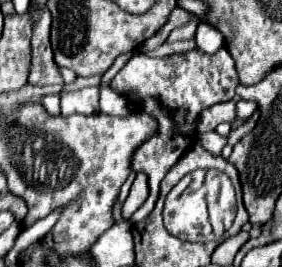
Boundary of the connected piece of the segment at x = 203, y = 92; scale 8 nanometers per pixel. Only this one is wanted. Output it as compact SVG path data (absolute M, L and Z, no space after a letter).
M194 48L186 54L172 54L166 58L148 58L146 54L134 54L128 64L110 80L110 88L120 96L132 96L132 102L138 110L158 118L158 130L134 150L132 172L146 172L150 194L146 202L132 214L132 224L142 222L154 208L154 202L160 192L160 180L174 166L180 156L194 144L196 126L200 112L234 98L234 90L238 86L238 74L234 68L234 60L226 48L216 54L204 54Z

